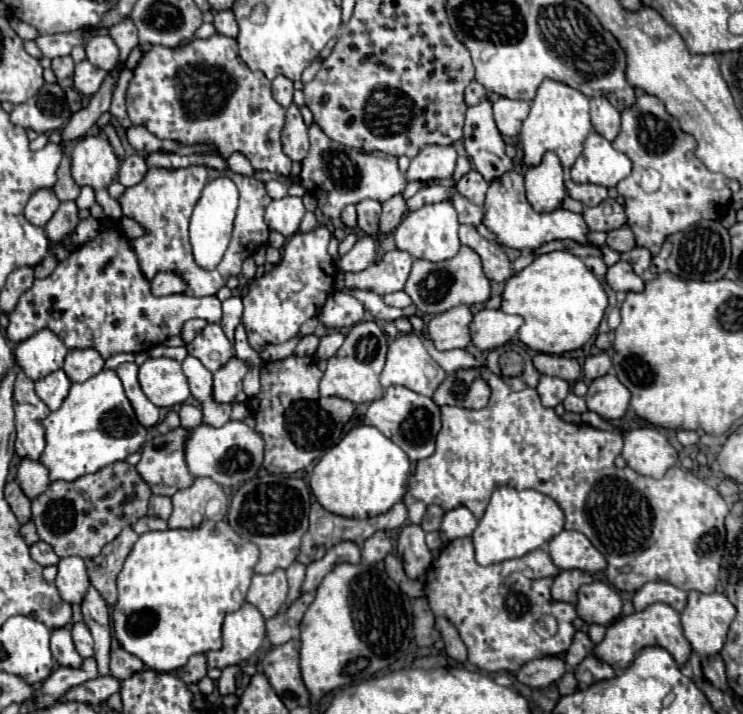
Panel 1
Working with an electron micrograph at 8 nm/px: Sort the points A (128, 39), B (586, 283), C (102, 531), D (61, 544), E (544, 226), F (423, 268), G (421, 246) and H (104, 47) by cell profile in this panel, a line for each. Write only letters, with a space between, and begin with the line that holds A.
A
B
C D
E
F
G
H

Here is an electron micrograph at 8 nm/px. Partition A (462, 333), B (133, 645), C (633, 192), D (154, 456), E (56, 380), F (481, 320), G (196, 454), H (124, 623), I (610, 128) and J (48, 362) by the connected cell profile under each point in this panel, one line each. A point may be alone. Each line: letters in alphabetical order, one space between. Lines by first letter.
A
B H
C
D
E
F
G
I
J

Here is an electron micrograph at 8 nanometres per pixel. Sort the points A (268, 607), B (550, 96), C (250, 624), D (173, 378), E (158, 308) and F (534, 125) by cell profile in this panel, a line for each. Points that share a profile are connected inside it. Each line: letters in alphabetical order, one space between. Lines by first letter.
A
B F
C
D
E

